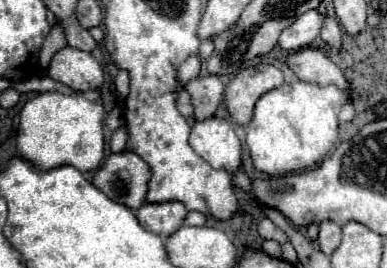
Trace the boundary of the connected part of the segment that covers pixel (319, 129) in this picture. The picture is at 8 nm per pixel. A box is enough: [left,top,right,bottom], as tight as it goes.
[245,79,349,177]

